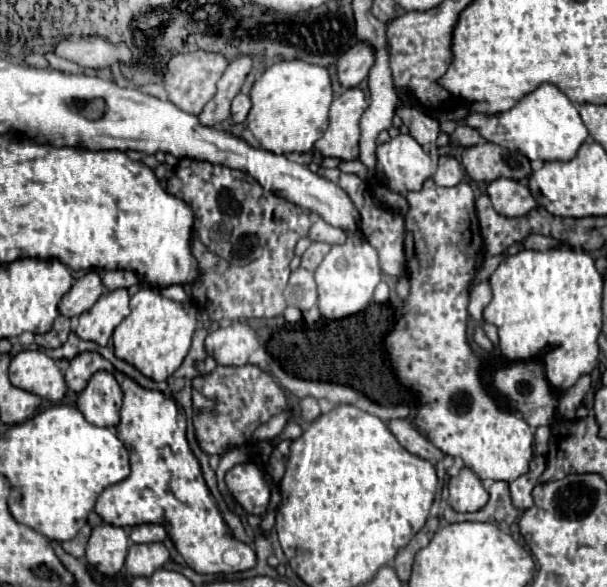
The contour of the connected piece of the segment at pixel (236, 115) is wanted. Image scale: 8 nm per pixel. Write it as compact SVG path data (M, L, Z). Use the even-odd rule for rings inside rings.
M239 93L235 99L233 99L233 105L231 105L231 119L235 123L243 123L249 115L249 109L251 109L251 101L249 101L249 95L243 95Z

